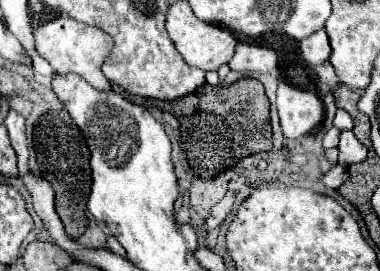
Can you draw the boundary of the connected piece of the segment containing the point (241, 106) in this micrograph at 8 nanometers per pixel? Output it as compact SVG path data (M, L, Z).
M242 77L232 85L218 87L204 83L186 97L160 101L160 109L170 111L180 121L184 157L198 177L212 179L222 169L232 167L240 157L272 149L272 129L268 123L270 103L262 83L252 77Z

